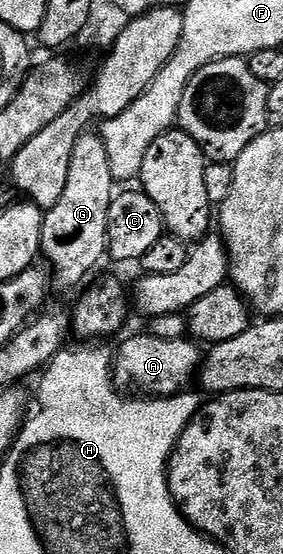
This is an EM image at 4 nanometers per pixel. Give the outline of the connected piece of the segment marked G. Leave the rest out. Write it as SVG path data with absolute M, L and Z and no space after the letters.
M85 133L78 137L78 145L74 145L74 154L70 157L70 174L66 180L66 190L58 205L47 208L42 225L43 258L50 264L50 275L60 287L76 287L103 259L108 255L108 218L114 194L114 180L110 173L110 157L106 154L106 145L98 133Z

